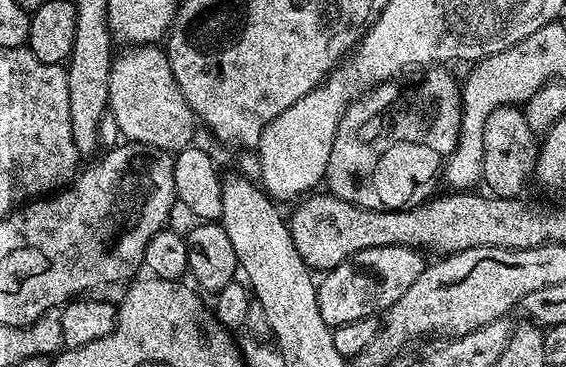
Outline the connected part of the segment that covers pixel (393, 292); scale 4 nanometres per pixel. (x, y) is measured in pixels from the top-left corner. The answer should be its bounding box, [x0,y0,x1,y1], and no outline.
[317,246,427,326]

